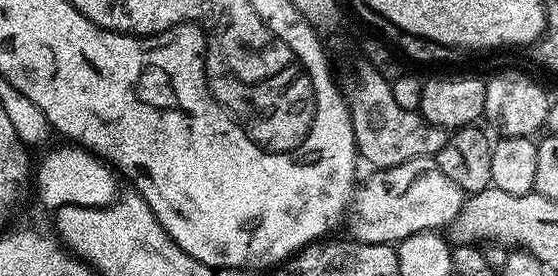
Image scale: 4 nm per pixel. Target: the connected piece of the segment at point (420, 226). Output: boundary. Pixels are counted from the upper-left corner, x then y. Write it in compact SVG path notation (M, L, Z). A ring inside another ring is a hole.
M429 156L412 158L400 166L375 171L366 185L356 192L358 221L354 224L353 239L363 244L397 245L399 240L417 232L442 230L445 224L453 225L461 214L464 193L452 178L438 169L437 159Z

